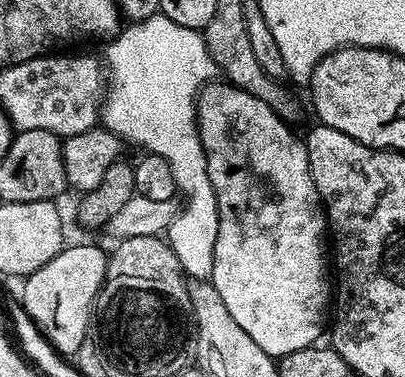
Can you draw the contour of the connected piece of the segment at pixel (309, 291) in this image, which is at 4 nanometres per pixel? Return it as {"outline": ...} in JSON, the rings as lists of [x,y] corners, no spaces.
{"outline":[[[214,79],[202,87],[195,102],[197,106],[197,130],[201,136],[201,146],[205,149],[207,159],[207,175],[211,179],[211,187],[215,191],[217,200],[217,238],[215,239],[215,259],[213,260],[212,282],[215,291],[223,298],[227,311],[231,311],[231,319],[267,351],[267,355],[274,359],[286,357],[300,349],[308,349],[318,344],[317,336],[321,333],[321,316],[325,308],[331,305],[331,257],[327,252],[327,218],[325,206],[321,204],[321,197],[315,187],[315,179],[311,179],[311,167],[307,159],[304,140],[292,133],[290,126],[282,121],[263,99],[255,99],[247,91],[237,85],[231,85],[221,79]]]}

